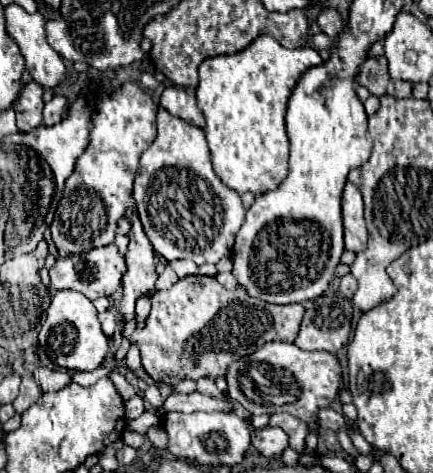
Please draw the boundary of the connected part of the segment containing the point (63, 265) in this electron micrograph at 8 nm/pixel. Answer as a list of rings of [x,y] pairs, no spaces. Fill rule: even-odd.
[[[106,245],[106,247],[92,249],[88,253],[82,253],[80,257],[72,255],[68,259],[56,259],[54,267],[50,269],[50,285],[52,285],[52,289],[58,289],[58,291],[60,289],[80,291],[88,299],[94,301],[98,297],[110,297],[118,289],[124,273],[126,273],[124,255],[118,253],[116,245]]]

